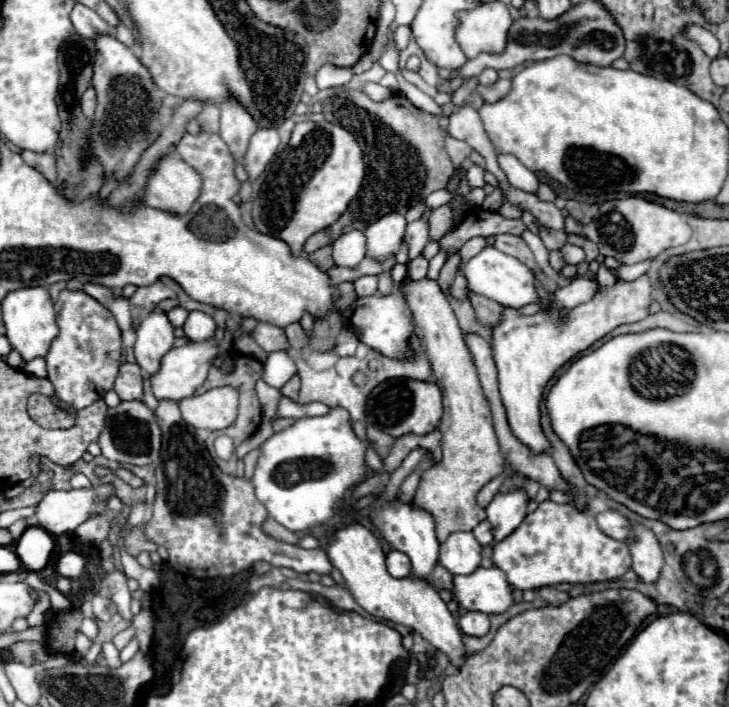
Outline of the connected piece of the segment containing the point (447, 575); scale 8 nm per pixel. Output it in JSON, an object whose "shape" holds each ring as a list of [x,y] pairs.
{"shape":[[[440,563],[432,569],[428,581],[430,581],[436,589],[448,589],[448,591],[452,591],[452,573],[450,573],[448,569],[442,569]]]}

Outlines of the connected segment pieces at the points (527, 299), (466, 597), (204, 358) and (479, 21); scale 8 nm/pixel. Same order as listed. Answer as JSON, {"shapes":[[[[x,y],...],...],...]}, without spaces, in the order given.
{"shapes":[[[[484,247],[478,255],[474,255],[472,259],[468,259],[466,263],[460,265],[464,277],[466,277],[466,283],[468,283],[468,289],[478,293],[478,295],[484,295],[504,307],[514,307],[514,309],[520,309],[528,303],[536,303],[538,301],[538,295],[536,295],[536,289],[534,289],[534,277],[530,273],[530,269],[520,263],[518,259],[494,249],[494,247]]],[[[478,567],[470,575],[454,575],[454,599],[468,611],[504,613],[514,601],[510,583],[498,567]]],[[[226,331],[226,337],[224,337],[224,341],[220,345],[214,339],[208,339],[208,341],[202,341],[202,343],[188,343],[184,347],[170,349],[162,357],[158,373],[148,375],[154,397],[156,399],[170,399],[170,401],[180,401],[184,397],[190,397],[204,383],[204,379],[208,375],[208,369],[212,365],[212,359],[220,351],[228,351],[228,349],[232,349],[232,335],[228,331]]],[[[500,1],[482,3],[466,13],[458,13],[456,41],[468,59],[478,53],[500,53],[506,47],[512,17]]]]}

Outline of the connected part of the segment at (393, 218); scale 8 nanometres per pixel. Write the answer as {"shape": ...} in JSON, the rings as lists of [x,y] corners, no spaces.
{"shape":[[[388,213],[378,221],[366,227],[366,249],[372,259],[384,261],[390,253],[396,253],[400,247],[400,239],[404,237],[406,219],[402,213]]]}

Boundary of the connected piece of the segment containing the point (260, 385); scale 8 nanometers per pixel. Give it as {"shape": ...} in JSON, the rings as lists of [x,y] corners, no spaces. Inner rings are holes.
{"shape":[[[262,379],[256,383],[256,393],[258,393],[260,403],[262,403],[262,421],[270,423],[274,419],[274,415],[276,415],[276,407],[278,407],[278,401],[280,401],[282,393],[278,389],[272,389]]]}

